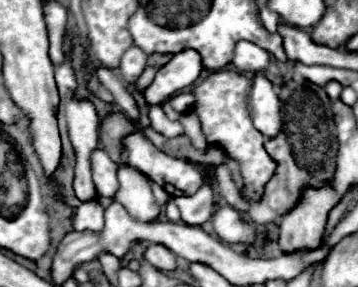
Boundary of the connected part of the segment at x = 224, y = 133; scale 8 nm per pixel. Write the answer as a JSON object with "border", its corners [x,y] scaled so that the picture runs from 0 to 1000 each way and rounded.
{"border":[[[642,240],[603,247],[542,310],[542,338],[547,338],[542,387],[553,394],[564,422],[564,456],[575,470],[575,491],[587,505],[609,505],[609,512],[620,505],[631,540],[670,568],[670,596],[676,596],[682,645],[687,645],[676,679],[687,693],[721,693],[732,686],[737,645],[765,610],[771,568],[737,526],[732,463],[715,456],[715,443],[704,436],[693,366],[687,366],[693,303],[698,303],[698,275],[687,261],[665,247],[642,247]]]}

